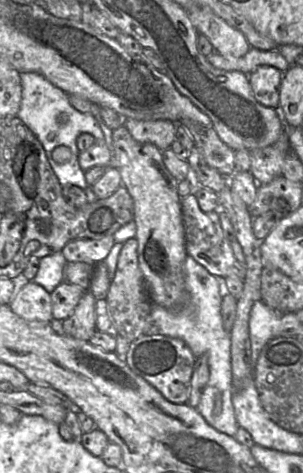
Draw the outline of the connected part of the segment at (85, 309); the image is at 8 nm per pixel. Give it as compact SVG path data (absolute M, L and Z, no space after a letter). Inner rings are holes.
M87 290L68 318L62 322L53 319L51 324L70 337L89 341L96 331L95 304L96 298Z

